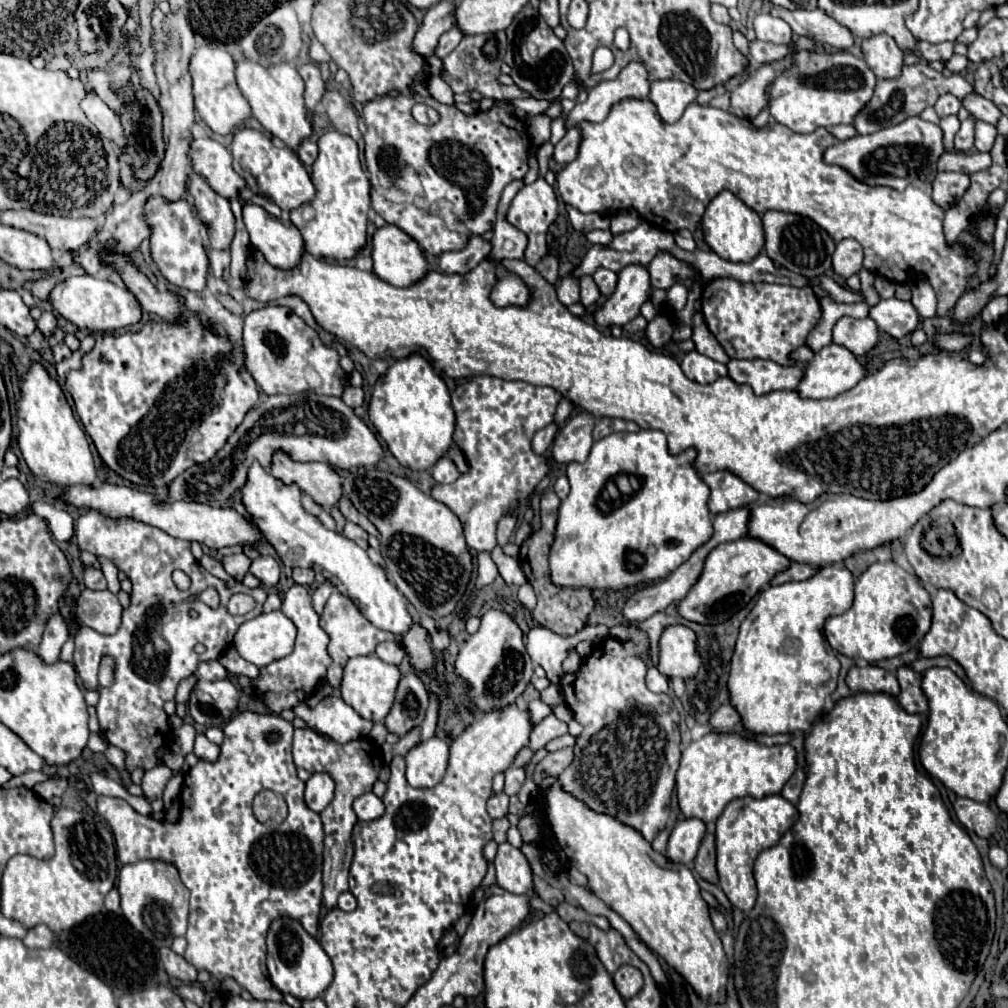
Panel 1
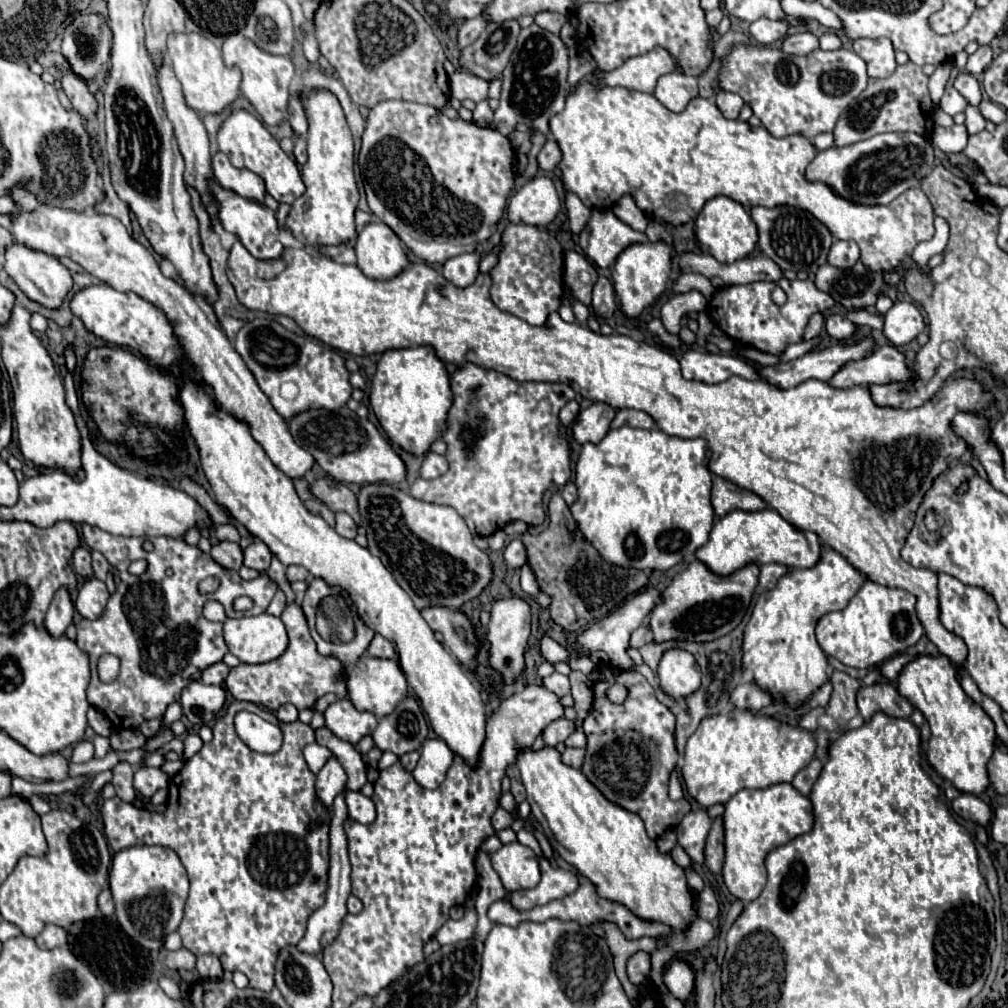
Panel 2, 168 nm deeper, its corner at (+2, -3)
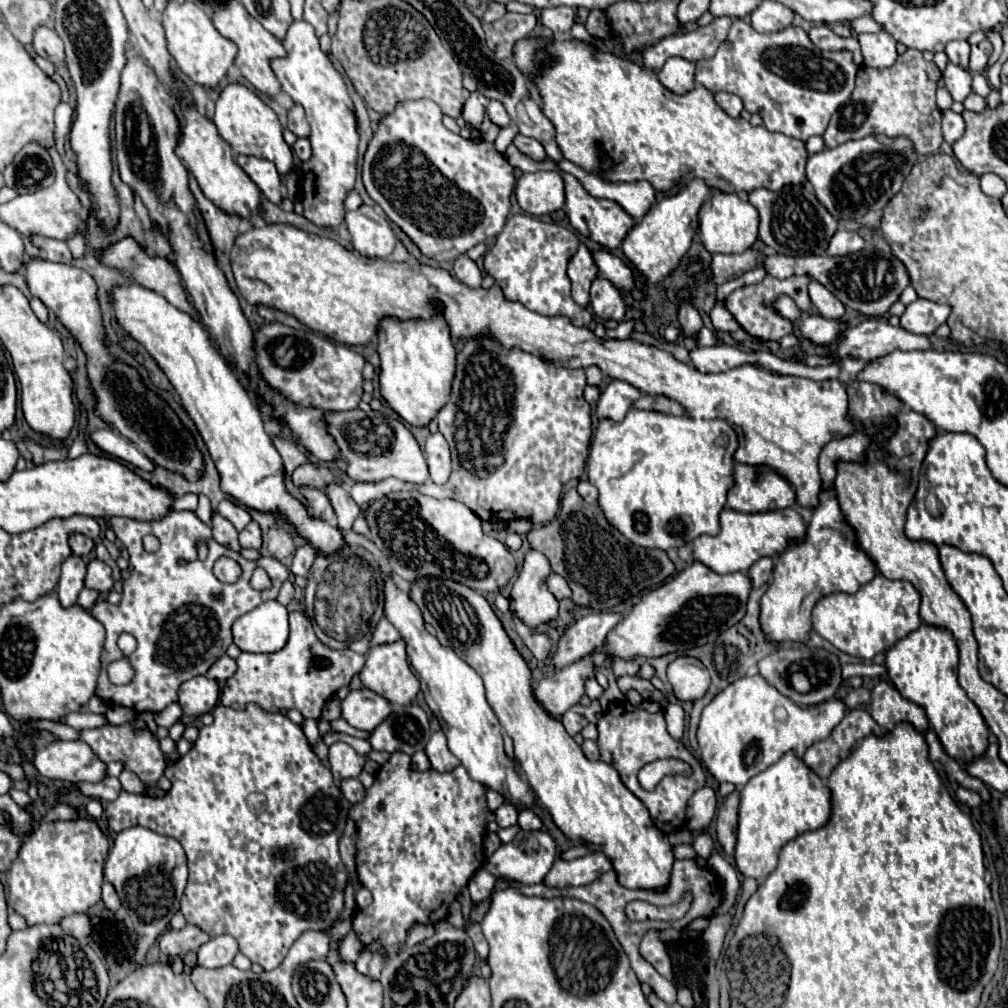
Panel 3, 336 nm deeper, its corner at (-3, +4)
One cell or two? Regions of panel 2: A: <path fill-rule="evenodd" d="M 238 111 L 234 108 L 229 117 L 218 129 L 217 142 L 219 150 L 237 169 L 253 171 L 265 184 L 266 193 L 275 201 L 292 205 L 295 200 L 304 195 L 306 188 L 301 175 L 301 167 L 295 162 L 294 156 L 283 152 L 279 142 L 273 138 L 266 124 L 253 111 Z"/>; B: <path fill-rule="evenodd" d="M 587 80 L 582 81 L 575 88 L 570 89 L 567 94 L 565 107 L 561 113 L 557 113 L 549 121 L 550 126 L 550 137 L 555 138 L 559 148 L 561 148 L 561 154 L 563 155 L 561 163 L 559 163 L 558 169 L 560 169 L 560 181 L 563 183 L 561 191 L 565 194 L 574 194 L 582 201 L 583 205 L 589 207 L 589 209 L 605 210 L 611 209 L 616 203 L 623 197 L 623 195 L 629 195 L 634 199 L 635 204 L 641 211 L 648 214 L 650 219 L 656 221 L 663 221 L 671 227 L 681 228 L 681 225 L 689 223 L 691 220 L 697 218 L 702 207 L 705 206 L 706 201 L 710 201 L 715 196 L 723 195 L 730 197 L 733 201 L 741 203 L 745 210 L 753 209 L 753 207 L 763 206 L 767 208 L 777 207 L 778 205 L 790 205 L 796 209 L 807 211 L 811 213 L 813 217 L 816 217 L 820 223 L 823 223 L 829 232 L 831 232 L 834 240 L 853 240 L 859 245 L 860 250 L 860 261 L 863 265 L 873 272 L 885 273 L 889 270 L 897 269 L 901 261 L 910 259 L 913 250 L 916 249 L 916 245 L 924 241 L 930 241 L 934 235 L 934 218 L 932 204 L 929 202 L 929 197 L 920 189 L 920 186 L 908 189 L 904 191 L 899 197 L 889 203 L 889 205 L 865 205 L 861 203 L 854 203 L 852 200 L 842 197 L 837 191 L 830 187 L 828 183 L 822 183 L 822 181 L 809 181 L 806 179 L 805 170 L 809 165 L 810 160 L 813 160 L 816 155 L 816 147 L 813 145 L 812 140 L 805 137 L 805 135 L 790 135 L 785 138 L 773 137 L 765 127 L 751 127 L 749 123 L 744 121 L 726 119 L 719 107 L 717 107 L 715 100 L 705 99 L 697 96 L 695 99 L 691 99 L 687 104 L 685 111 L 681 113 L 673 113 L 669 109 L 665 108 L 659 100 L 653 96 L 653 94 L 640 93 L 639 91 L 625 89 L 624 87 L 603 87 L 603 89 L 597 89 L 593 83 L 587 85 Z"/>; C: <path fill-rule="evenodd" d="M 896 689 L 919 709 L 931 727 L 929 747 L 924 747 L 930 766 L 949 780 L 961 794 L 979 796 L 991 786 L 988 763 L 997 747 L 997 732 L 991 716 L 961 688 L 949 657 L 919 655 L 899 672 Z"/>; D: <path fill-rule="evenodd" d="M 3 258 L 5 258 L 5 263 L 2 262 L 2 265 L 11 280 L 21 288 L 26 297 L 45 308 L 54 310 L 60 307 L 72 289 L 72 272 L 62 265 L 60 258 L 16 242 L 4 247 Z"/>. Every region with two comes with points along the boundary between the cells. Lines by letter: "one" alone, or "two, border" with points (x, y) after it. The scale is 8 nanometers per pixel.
A: one
B: one
C: one
D: one

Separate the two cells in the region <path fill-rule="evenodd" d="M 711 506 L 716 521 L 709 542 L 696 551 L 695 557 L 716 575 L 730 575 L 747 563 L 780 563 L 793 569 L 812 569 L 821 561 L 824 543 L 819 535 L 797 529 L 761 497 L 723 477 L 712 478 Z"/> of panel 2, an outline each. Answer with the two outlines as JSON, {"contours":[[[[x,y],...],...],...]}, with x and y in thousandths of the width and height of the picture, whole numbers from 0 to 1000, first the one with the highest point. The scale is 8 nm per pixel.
{"contours":[[[[710,472],[706,474],[705,502],[709,515],[717,514],[731,506],[749,508],[762,503],[761,499],[749,489]]],[[[769,505],[727,507],[709,517],[703,538],[690,547],[689,553],[710,570],[724,570],[741,559],[774,559],[787,564],[806,564],[814,557],[817,539],[813,531],[791,525],[779,517]]]]}

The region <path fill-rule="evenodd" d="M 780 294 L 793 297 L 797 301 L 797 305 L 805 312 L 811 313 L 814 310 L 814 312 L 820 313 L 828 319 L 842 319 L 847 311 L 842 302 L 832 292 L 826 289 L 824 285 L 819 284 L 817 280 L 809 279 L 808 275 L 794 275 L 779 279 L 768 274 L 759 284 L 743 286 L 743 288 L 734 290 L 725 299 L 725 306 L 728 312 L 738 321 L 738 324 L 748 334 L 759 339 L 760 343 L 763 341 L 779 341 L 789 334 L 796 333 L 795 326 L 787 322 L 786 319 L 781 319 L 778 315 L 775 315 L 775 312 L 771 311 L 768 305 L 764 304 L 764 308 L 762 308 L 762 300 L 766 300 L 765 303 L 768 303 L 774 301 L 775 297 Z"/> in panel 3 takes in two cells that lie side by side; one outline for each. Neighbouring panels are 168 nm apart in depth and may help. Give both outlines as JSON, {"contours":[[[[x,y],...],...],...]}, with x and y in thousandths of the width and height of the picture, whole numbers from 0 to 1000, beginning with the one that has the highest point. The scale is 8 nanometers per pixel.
{"contours":[[[[762,272],[753,282],[737,284],[737,286],[735,285],[728,288],[728,290],[719,297],[719,304],[722,310],[732,318],[732,321],[734,321],[742,331],[753,336],[754,340],[757,338],[773,338],[783,331],[790,330],[789,323],[781,319],[780,316],[775,316],[772,313],[769,313],[769,310],[765,309],[762,303],[758,302],[758,306],[756,306],[756,298],[760,298],[759,301],[762,301],[768,299],[772,293],[779,292],[787,295],[787,297],[791,299],[791,303],[799,308],[799,310],[805,311],[807,308],[804,293],[801,289],[802,282],[802,273],[788,273],[773,277],[772,275]]],[[[803,277],[801,289],[804,293],[805,305],[808,310],[813,311],[821,316],[835,316],[840,309],[835,300],[811,278]]]]}

